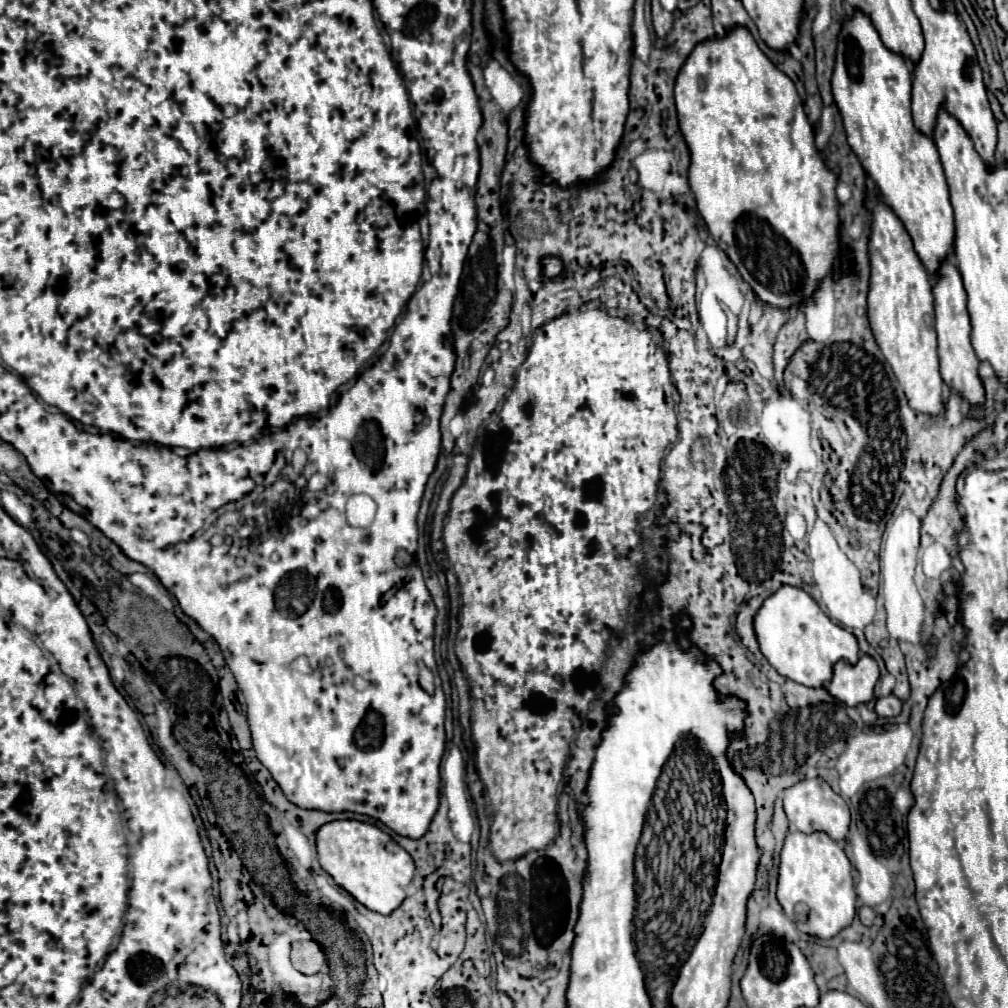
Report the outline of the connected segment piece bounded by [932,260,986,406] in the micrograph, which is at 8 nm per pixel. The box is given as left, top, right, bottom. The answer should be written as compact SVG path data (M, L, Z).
M948 260L942 262L932 292L934 292L934 308L936 308L936 332L938 332L938 354L940 354L942 380L948 386L948 392L952 396L966 400L970 406L982 406L986 400L986 394L984 394L982 378L978 374L980 362L970 342L972 326L970 326L968 310L966 310L966 292L962 286L960 272L956 270L952 262Z

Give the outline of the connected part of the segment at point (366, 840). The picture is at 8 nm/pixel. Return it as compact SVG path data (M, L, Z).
M334 820L320 826L320 830L316 832L320 866L336 880L338 886L350 892L366 908L380 914L390 914L402 904L402 900L406 898L402 886L408 886L414 876L412 856L398 846L394 846L394 852L390 852L386 848L388 840L390 836L378 826L360 820Z

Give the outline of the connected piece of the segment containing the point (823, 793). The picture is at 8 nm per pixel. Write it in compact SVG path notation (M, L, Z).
M802 780L784 792L784 812L788 820L796 826L796 830L804 834L812 832L826 832L832 840L840 842L846 840L848 826L850 826L850 810L848 804L822 780Z

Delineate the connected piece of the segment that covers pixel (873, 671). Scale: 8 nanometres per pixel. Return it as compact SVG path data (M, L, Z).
M862 656L858 664L840 660L834 666L834 676L830 680L828 692L844 702L846 706L866 704L874 696L874 686L878 682L878 664L872 656Z

